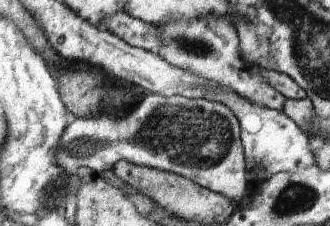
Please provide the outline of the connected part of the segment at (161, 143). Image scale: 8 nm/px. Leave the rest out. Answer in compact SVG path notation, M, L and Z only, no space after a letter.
M148 93L142 101L131 106L123 115L102 114L74 118L63 135L58 151L56 155L58 166L62 166L71 177L82 166L97 173L103 173L112 169L112 165L119 159L126 159L127 162L136 164L138 167L146 166L181 175L206 189L224 195L230 201L247 200L245 175L248 165L242 147L238 118L227 105L208 97L193 99L186 98L181 93L168 97Z

